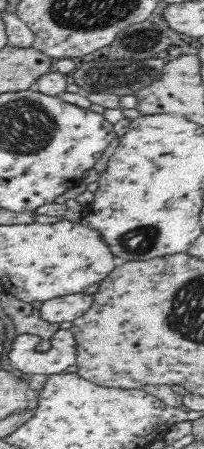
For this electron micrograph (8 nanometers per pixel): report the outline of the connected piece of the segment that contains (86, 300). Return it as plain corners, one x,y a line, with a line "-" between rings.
85,292
52,298
40,306
40,317
46,322
68,326
83,316
92,302
93,296

